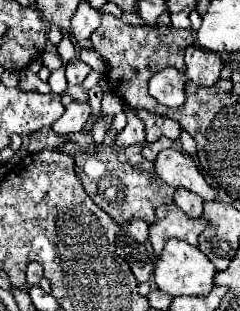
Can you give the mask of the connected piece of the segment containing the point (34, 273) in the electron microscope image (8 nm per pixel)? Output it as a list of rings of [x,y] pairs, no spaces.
[[[36,262],[29,263],[25,272],[28,289],[32,286],[38,285],[40,280],[43,278],[43,268]]]

